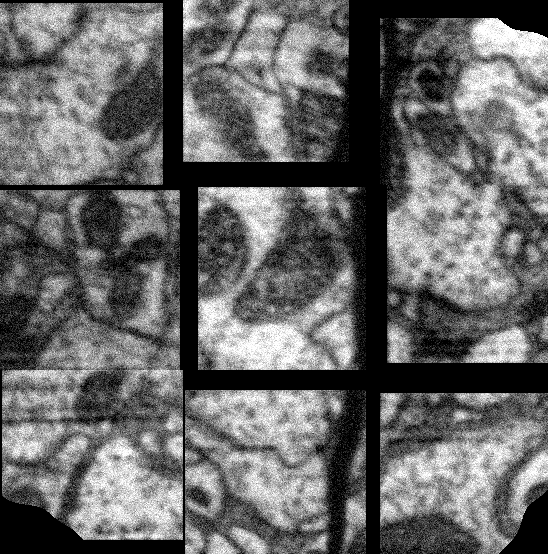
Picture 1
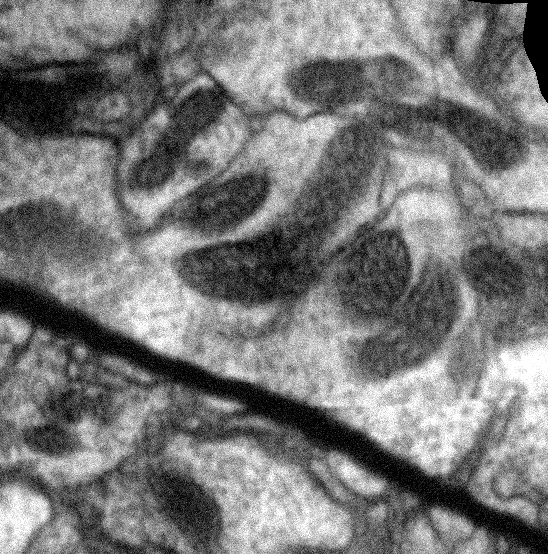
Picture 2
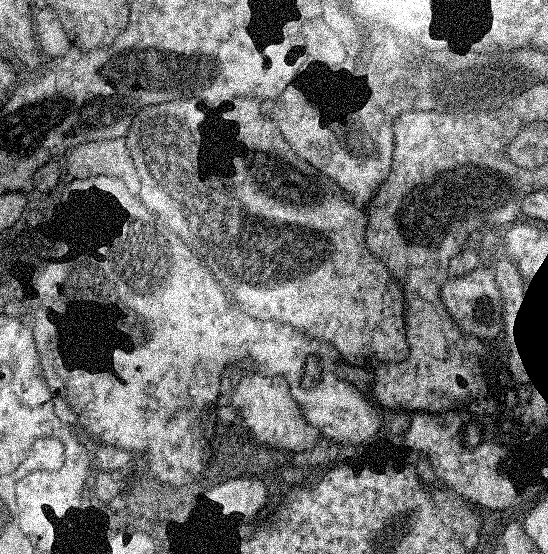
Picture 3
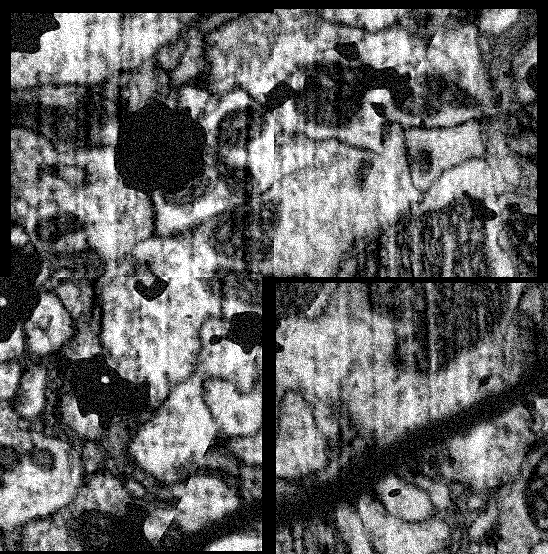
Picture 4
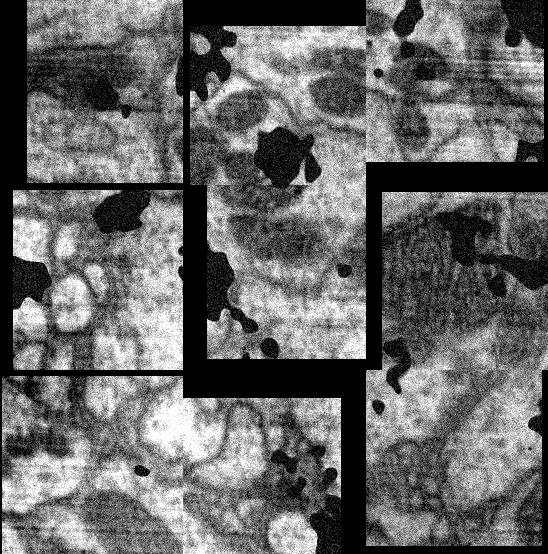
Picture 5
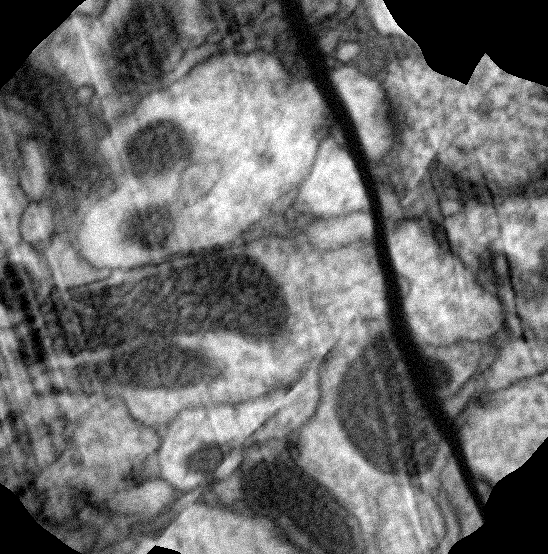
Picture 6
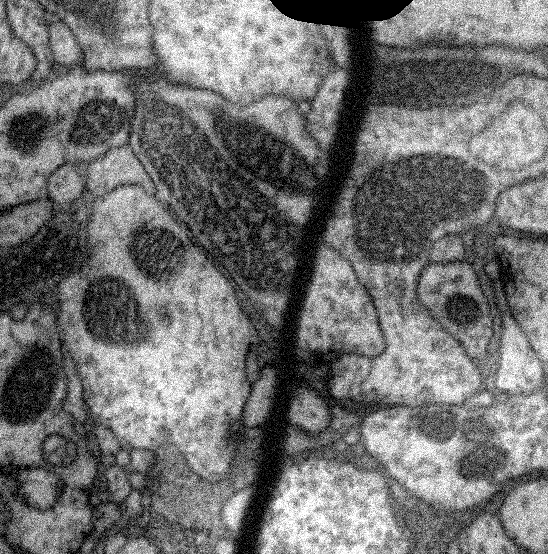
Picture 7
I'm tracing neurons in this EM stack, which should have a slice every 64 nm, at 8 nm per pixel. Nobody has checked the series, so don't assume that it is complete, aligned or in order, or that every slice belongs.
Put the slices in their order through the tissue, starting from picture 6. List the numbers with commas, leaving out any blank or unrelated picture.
6, 7, 3, 2, 1, 4, 5

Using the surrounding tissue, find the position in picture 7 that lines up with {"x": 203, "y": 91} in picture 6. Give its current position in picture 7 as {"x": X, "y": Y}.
{"x": 107, "y": 382}

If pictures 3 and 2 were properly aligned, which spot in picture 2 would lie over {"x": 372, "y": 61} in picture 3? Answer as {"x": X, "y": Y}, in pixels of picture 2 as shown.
{"x": 145, "y": 80}

